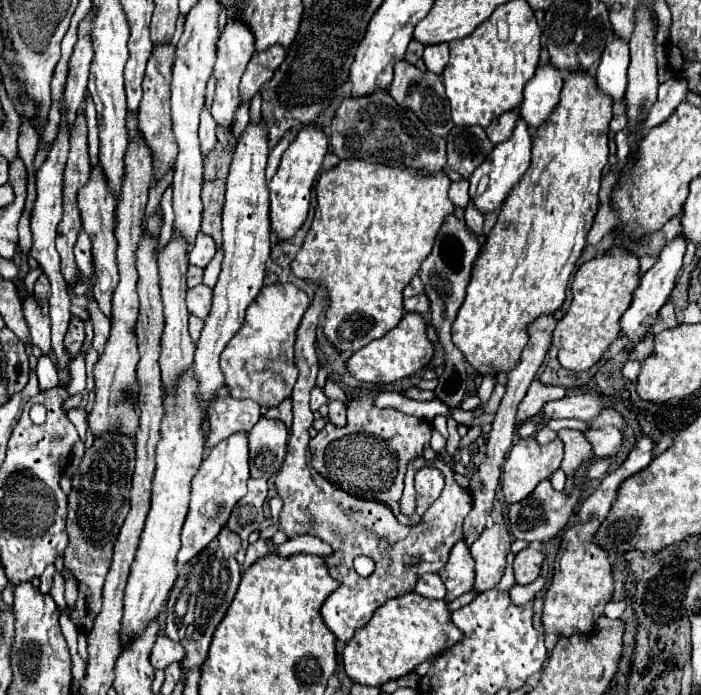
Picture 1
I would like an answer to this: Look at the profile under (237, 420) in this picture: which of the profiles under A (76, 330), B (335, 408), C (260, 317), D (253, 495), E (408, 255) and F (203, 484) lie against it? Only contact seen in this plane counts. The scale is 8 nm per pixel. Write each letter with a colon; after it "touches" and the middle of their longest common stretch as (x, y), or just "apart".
A: apart
B: apart
C: touches (246, 398)
D: apart
E: apart
F: touches (227, 437)

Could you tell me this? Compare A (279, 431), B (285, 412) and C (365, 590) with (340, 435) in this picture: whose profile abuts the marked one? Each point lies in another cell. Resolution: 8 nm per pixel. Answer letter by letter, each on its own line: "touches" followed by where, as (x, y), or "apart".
A: apart
B: apart
C: touches (361, 498)

